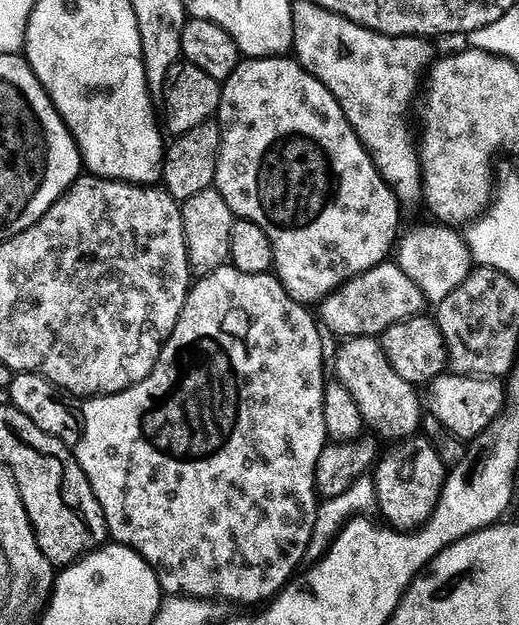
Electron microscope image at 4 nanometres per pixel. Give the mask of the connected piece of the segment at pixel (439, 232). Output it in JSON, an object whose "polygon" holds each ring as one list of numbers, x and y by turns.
{"polygon":[[431,223,428,227,405,232,396,249,396,263,423,291,425,300,439,305,465,282,474,268,467,240,451,226]]}

